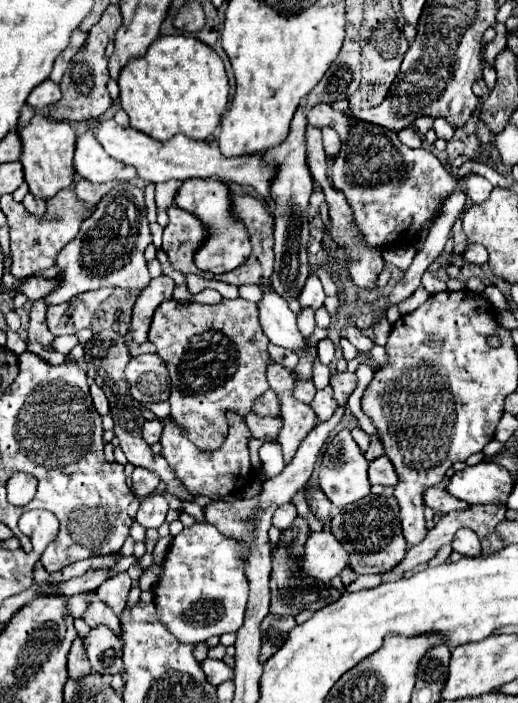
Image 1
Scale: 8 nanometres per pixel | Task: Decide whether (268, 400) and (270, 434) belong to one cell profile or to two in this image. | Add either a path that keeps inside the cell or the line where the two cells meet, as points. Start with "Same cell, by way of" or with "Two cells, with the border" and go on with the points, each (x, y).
Two cells, with the border (253, 411), (258, 416), (261, 417), (280, 417)

